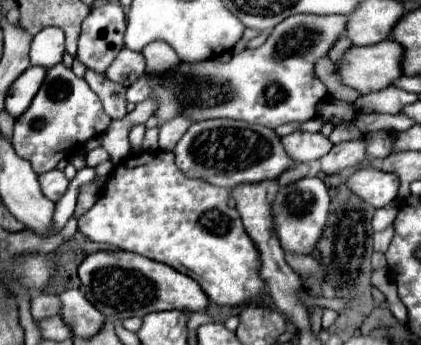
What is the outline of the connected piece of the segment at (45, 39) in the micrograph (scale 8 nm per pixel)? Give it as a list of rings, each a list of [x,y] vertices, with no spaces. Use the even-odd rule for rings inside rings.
[[[59,27],[41,29],[31,41],[31,65],[51,67],[61,63],[61,55],[65,51],[65,35]]]

